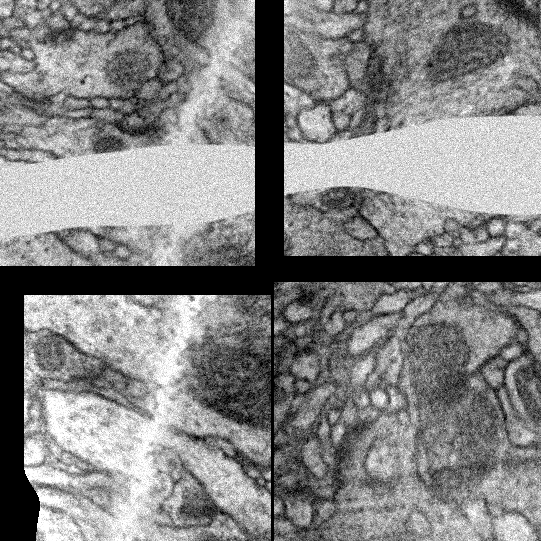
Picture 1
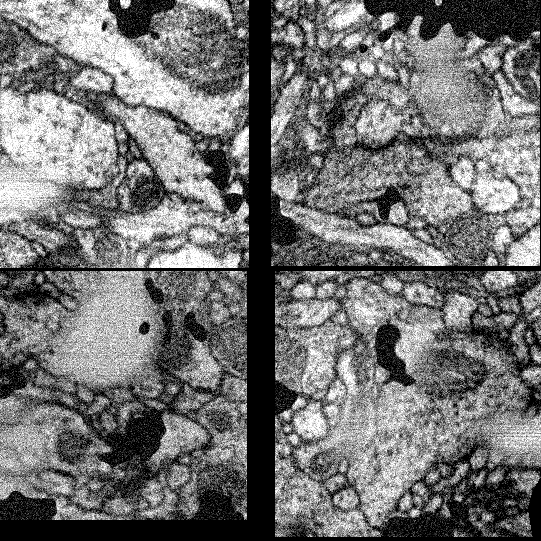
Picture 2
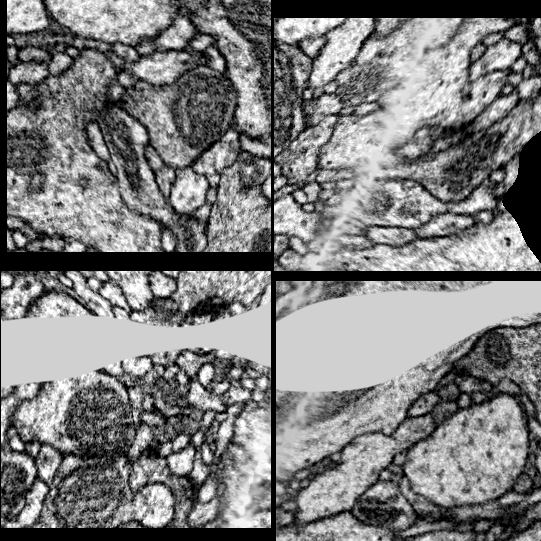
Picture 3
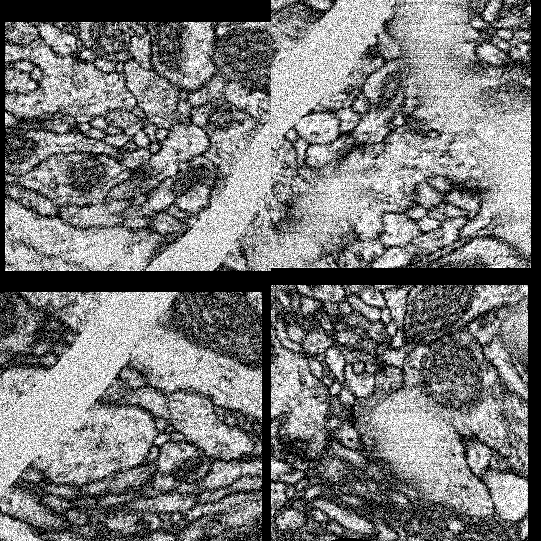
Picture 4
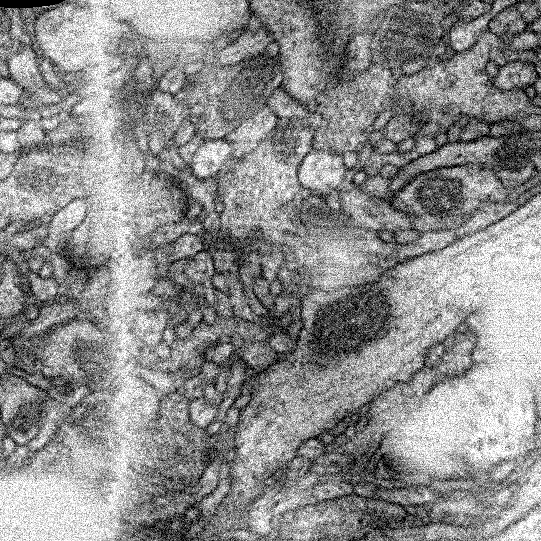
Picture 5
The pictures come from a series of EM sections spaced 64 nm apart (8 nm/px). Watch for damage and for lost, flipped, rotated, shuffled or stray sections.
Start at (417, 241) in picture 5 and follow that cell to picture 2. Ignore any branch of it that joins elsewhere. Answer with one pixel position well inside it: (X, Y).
(52, 483)

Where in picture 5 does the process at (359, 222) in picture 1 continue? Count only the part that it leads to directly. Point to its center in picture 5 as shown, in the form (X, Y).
(186, 247)

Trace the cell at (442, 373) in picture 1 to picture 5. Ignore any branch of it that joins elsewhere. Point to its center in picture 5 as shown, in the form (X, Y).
(73, 350)

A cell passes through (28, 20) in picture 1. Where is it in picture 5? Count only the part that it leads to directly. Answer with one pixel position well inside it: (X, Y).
(507, 24)

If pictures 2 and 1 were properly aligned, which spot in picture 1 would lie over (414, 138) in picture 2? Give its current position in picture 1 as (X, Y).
(423, 474)

